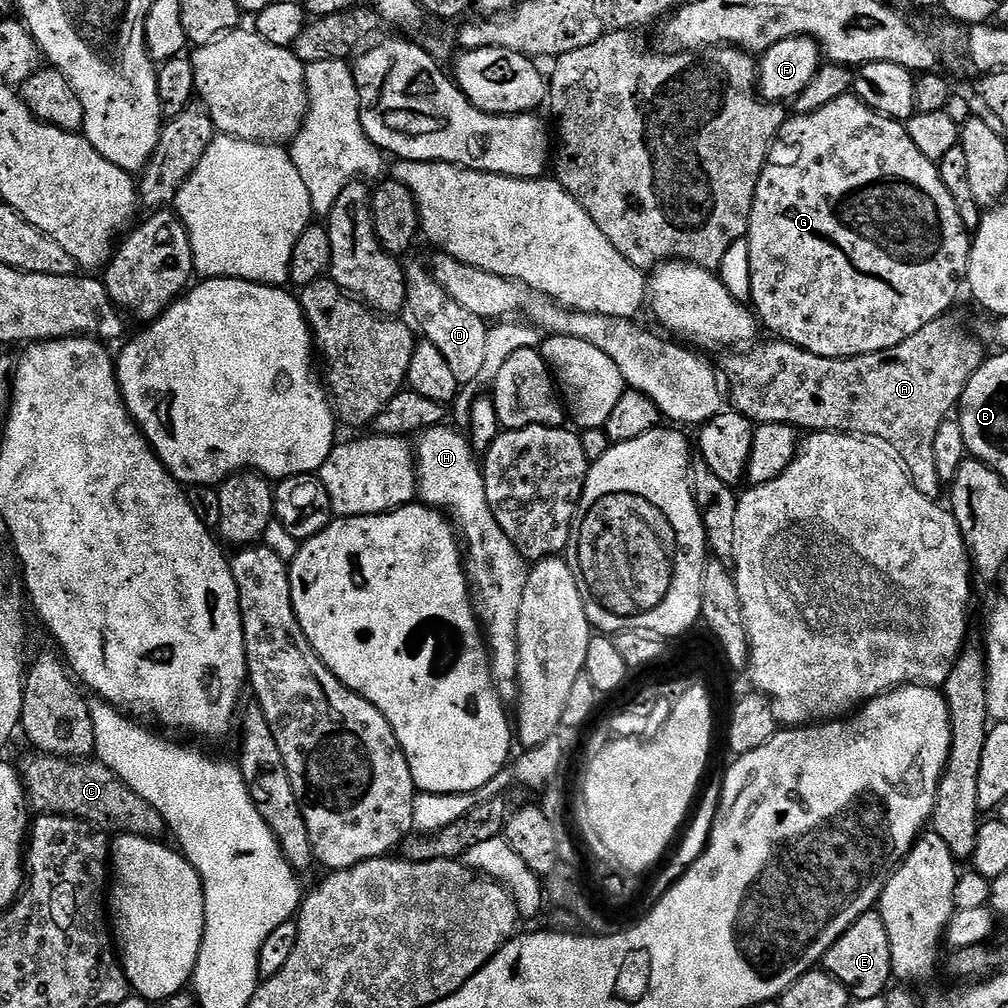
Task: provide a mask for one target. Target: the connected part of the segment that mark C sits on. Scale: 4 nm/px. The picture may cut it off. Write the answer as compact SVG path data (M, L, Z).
M33 755L33 760L22 768L22 781L29 805L37 813L54 816L72 816L105 834L127 834L160 838L165 835L164 816L146 802L114 770L95 758L67 760L61 756Z

